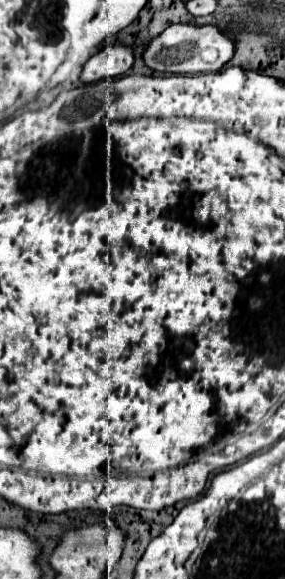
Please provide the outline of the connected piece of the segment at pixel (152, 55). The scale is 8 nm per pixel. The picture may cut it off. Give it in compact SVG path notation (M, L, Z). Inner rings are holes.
M170 25L160 35L152 37L148 47L144 49L144 63L158 73L214 73L220 71L224 63L228 63L234 55L234 43L226 35L218 31L214 25Z

